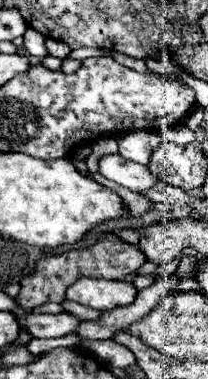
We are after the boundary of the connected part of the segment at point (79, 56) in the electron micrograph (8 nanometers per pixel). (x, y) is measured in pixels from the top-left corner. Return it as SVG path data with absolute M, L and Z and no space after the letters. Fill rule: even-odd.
M81 47L81 48L72 50L67 58L83 61L88 57L110 56L110 55L111 55L111 51L106 51L105 49Z

